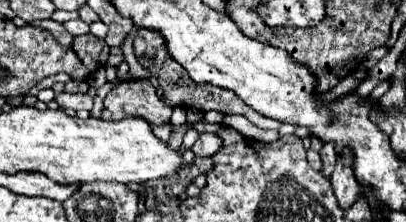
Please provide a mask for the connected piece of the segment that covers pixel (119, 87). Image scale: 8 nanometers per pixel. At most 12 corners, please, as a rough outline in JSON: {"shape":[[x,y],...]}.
{"shape":[[120,81],[104,97],[102,119],[170,121],[172,109],[150,81]]}

